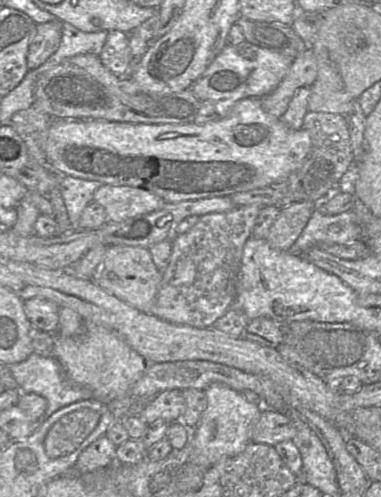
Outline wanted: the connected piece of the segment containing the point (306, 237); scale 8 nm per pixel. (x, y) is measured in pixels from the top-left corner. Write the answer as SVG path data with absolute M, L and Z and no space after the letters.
M315 210L288 252L300 255L308 248L321 244L348 244L359 241L364 239L359 218L353 211L325 215Z

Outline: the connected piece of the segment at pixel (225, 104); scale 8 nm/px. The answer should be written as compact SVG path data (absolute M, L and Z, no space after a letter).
M246 41L236 46L226 45L190 89L202 102L213 101L223 118L237 101L261 98L275 90L286 76L292 62L293 59L290 57Z

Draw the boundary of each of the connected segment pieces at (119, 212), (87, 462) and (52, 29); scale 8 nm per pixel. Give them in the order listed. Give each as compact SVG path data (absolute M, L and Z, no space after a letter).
M108 184L94 192L93 201L104 207L108 221L112 222L150 213L165 204L162 198L146 189Z
M106 436L88 446L74 464L77 473L92 472L115 463L117 446Z
M58 19L36 24L36 32L27 53L29 70L42 65L57 50L61 36L62 22Z

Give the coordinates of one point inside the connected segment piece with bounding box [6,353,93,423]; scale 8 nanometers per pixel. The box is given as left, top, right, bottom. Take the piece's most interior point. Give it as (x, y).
(44, 376)

